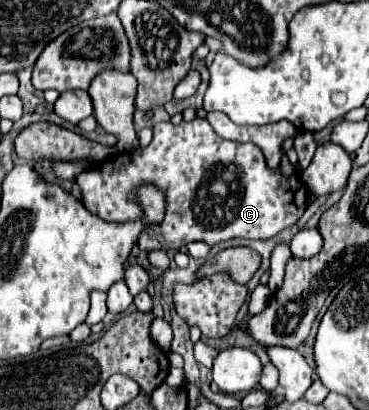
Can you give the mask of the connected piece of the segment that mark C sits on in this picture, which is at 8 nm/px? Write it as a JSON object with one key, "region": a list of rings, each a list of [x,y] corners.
{"region":[[[195,117],[193,121],[181,121],[179,125],[173,125],[171,121],[167,123],[157,123],[153,127],[153,141],[147,147],[139,147],[133,153],[115,153],[107,157],[105,161],[97,163],[95,167],[89,167],[87,171],[77,175],[77,185],[83,195],[83,205],[99,215],[101,219],[117,219],[117,221],[127,221],[127,219],[137,219],[141,215],[139,205],[135,205],[133,191],[141,183],[155,183],[167,193],[167,215],[163,223],[155,227],[147,227],[143,235],[139,237],[139,247],[143,251],[179,251],[183,245],[191,241],[205,241],[209,245],[221,243],[225,239],[233,237],[243,237],[243,239],[271,239],[283,229],[295,225],[299,217],[307,209],[307,189],[295,191],[293,181],[295,175],[283,175],[281,167],[269,169],[265,163],[263,153],[259,147],[253,143],[237,143],[237,141],[227,141],[221,139],[213,127],[209,125],[207,119]]]}

